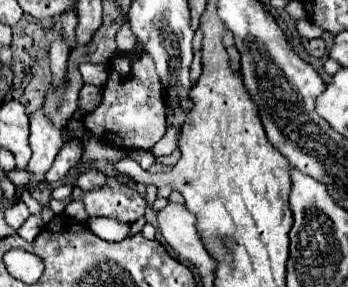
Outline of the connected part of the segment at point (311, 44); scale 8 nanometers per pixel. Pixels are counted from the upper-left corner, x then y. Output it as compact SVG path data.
M308 39L308 41L304 41L304 47L314 57L324 57L326 55L326 43L324 43L324 39Z

